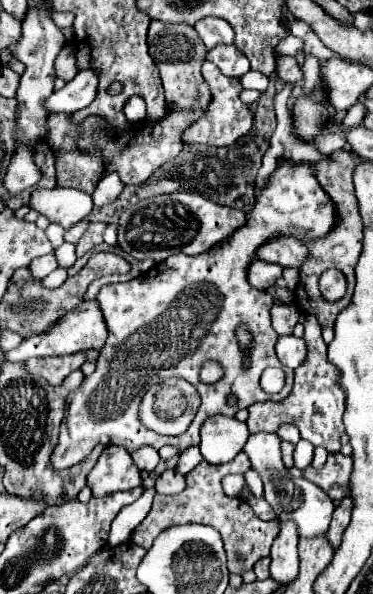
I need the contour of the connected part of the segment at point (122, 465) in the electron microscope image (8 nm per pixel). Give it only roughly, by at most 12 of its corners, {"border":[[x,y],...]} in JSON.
{"border":[[105,448],[87,474],[93,498],[141,486],[125,448]]}

